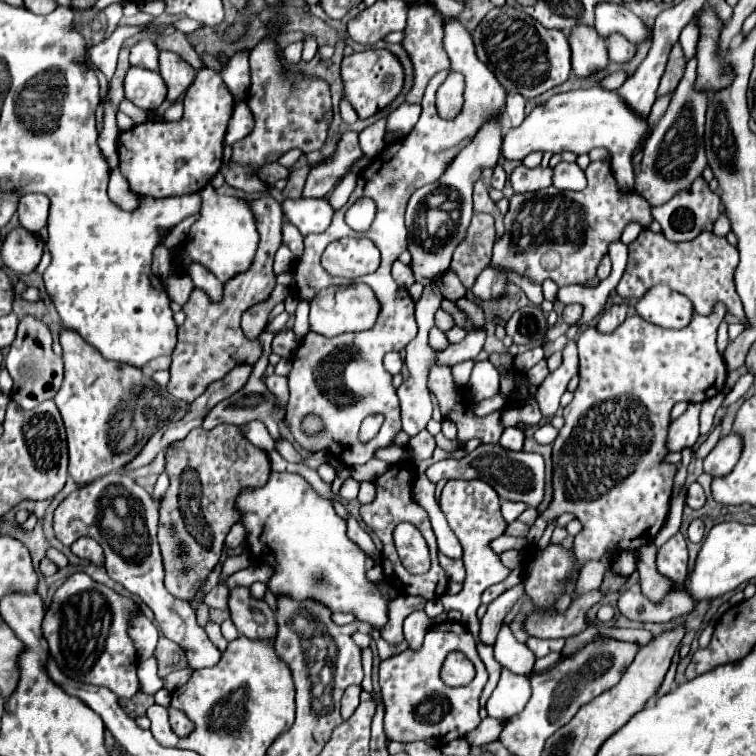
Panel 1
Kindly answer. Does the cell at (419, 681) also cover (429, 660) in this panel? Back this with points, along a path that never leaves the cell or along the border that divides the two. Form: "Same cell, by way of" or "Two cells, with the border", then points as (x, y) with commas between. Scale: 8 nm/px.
Same cell, by way of (427, 671)

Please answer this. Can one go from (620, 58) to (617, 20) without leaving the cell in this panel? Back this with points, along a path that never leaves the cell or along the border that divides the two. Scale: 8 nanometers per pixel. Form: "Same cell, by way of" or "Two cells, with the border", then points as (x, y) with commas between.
Two cells, with the border (607, 40), (611, 36), (619, 34), (619, 36), (624, 36), (628, 41), (630, 41), (631, 44), (634, 44), (636, 46)

